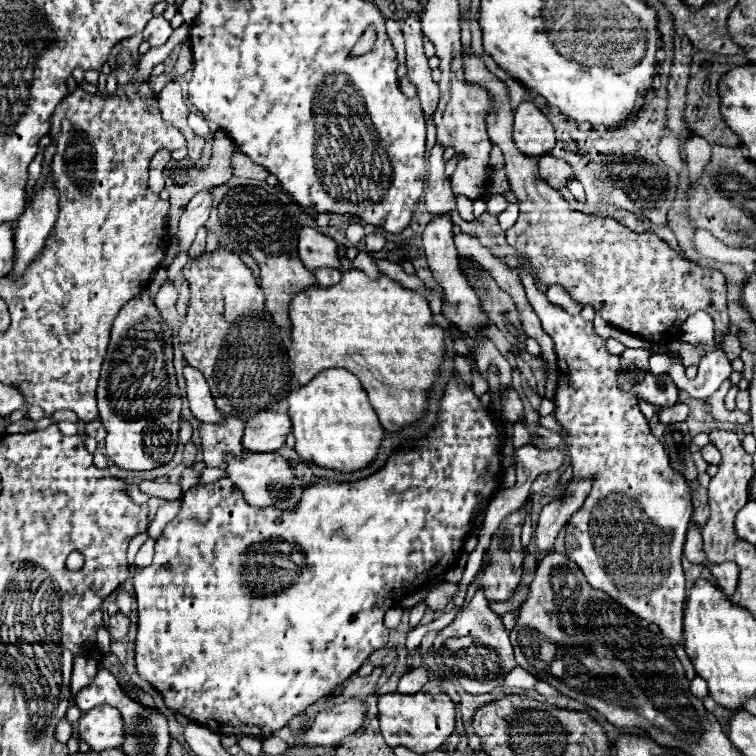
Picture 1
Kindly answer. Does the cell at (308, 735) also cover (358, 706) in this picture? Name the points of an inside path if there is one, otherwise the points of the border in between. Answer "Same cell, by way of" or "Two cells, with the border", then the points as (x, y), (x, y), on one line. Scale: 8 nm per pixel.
Same cell, by way of (325, 737)

